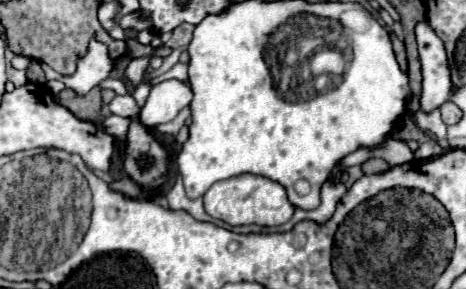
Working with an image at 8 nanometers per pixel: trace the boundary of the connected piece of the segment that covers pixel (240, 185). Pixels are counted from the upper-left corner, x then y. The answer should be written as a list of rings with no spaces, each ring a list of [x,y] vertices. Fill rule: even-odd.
[[[242,174],[238,178],[228,178],[212,184],[210,190],[204,194],[204,210],[212,218],[224,220],[230,226],[280,226],[286,224],[294,214],[294,206],[288,202],[286,190],[278,182],[254,174]]]

